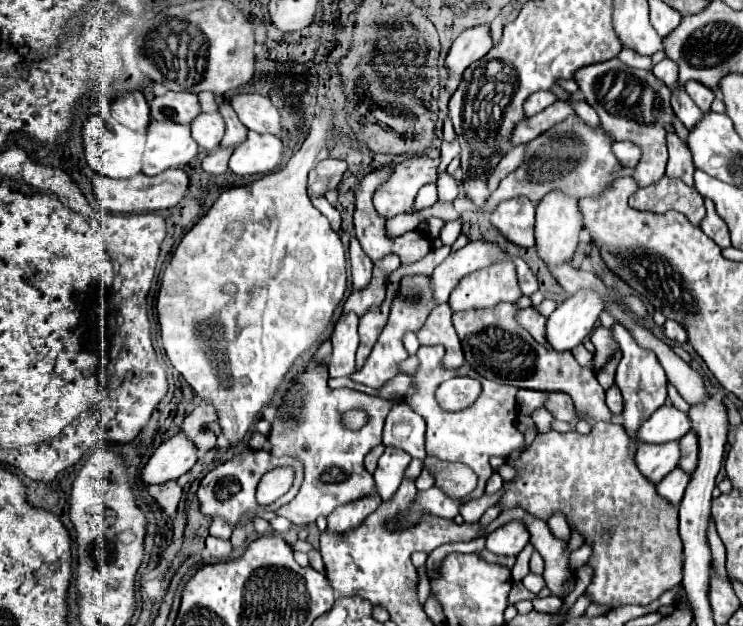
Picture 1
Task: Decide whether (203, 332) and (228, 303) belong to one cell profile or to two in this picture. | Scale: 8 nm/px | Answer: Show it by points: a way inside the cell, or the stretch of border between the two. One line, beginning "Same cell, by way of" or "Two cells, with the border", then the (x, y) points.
Same cell, by way of (218, 322)

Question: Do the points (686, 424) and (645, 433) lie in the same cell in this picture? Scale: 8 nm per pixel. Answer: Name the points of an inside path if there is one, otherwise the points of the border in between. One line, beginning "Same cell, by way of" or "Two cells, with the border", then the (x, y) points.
Same cell, by way of (653, 435)

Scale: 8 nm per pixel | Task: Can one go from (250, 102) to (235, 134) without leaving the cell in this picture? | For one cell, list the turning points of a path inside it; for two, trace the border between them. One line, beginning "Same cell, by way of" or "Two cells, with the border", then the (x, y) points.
Two cells, with the border (227, 100), (229, 104), (234, 108), (234, 111), (236, 112), (238, 119), (249, 129), (249, 131)

